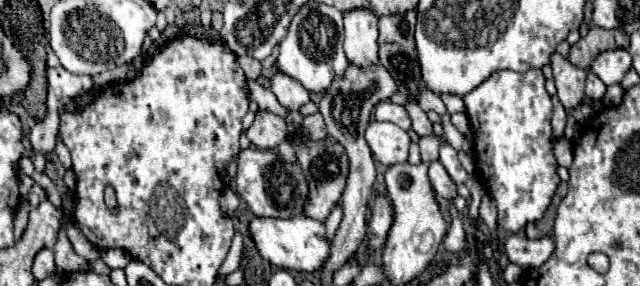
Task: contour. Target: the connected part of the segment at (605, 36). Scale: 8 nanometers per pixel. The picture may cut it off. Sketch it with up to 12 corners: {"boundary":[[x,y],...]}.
{"boundary":[[592,26],[570,46],[568,60],[588,70],[592,60],[618,48],[614,30]]}

